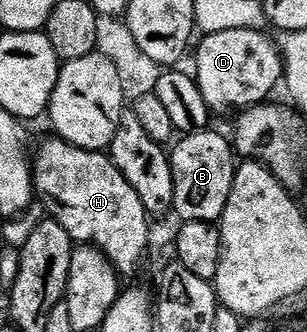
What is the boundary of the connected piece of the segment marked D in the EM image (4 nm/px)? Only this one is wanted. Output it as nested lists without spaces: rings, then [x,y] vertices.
[[[223,30],[211,32],[200,37],[201,45],[197,48],[197,86],[205,99],[205,105],[210,110],[217,108],[237,108],[244,110],[266,103],[273,92],[273,87],[283,80],[283,61],[278,47],[265,37],[265,34],[255,30]]]

